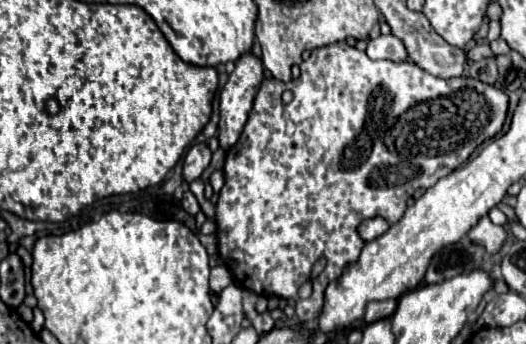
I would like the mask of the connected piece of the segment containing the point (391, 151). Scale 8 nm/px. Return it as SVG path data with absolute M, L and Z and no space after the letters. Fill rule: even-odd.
M339 41L335 45L327 45L327 47L311 51L309 59L305 59L303 65L301 65L301 77L299 79L293 79L289 83L277 81L273 77L263 79L239 141L227 151L227 157L225 157L225 185L223 185L221 193L219 193L217 213L215 213L219 255L221 255L223 263L227 265L227 269L231 271L233 283L239 285L241 289L247 289L247 291L255 293L255 295L259 295L259 297L293 299L295 307L297 307L297 317L303 323L311 323L311 321L315 323L319 319L321 311L323 311L327 285L331 281L339 279L359 259L359 253L361 253L361 249L365 245L365 241L359 235L359 225L365 219L373 217L383 217L389 223L397 223L403 217L403 213L407 209L407 199L413 195L415 189L433 187L441 177L449 175L459 165L463 165L471 157L471 153L477 149L477 145L481 145L485 139L495 137L501 131L505 115L507 115L507 101L509 101L507 95L501 89L493 87L493 85L475 81L471 77L441 79L441 77L435 77L435 75L423 71L413 61L403 61L403 63L373 61L373 59L367 57L365 51L359 51L357 47L347 45L345 41ZM287 89L293 93L293 101L291 103L283 103L283 93ZM319 259L325 259L327 265L317 277L311 277L313 265ZM305 281L313 283L313 293L311 293L309 299L301 299L299 297L299 287Z

